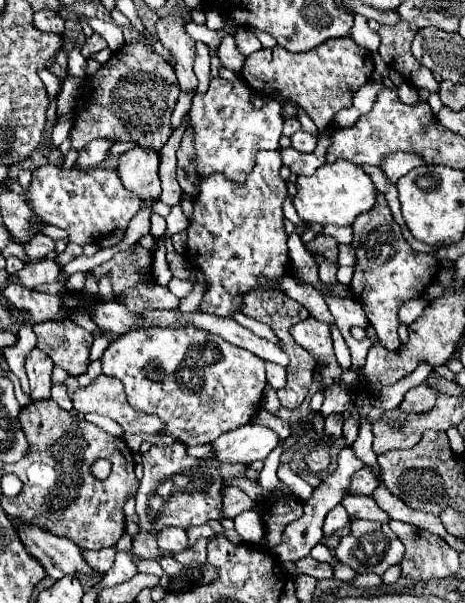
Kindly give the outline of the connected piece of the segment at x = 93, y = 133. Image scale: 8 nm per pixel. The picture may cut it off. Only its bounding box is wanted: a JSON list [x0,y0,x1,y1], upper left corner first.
[69,39,179,151]

